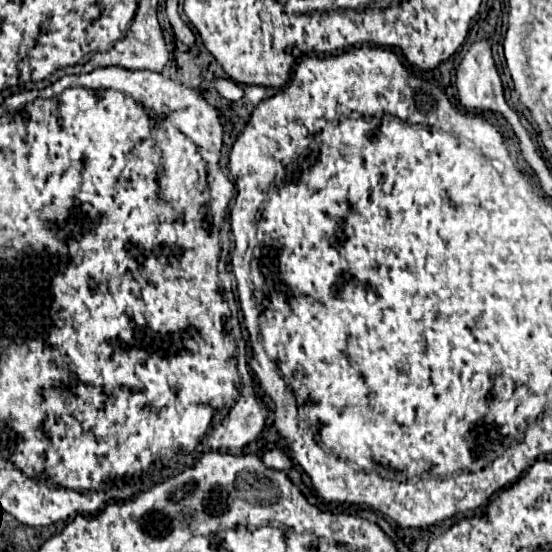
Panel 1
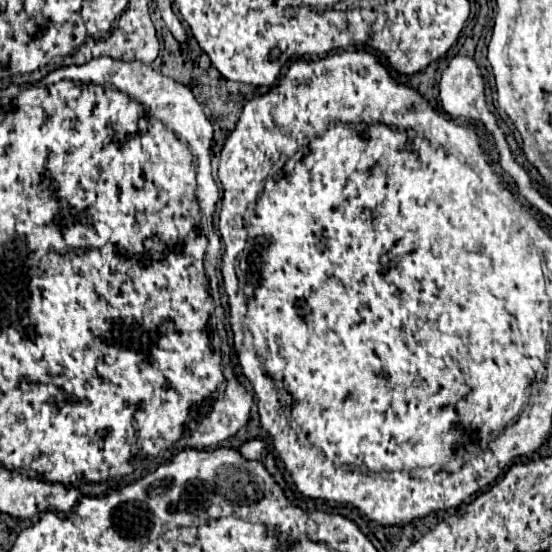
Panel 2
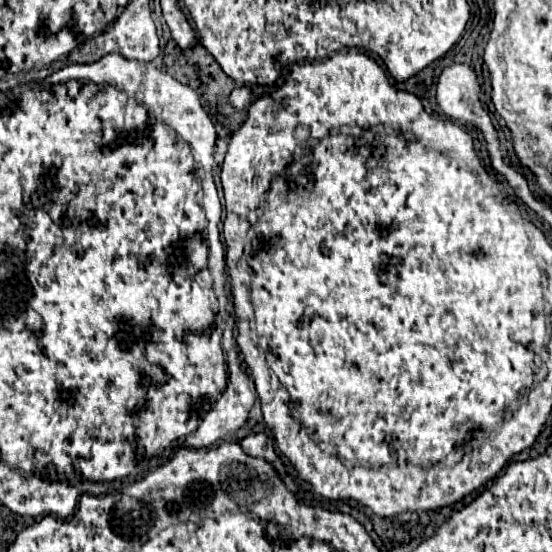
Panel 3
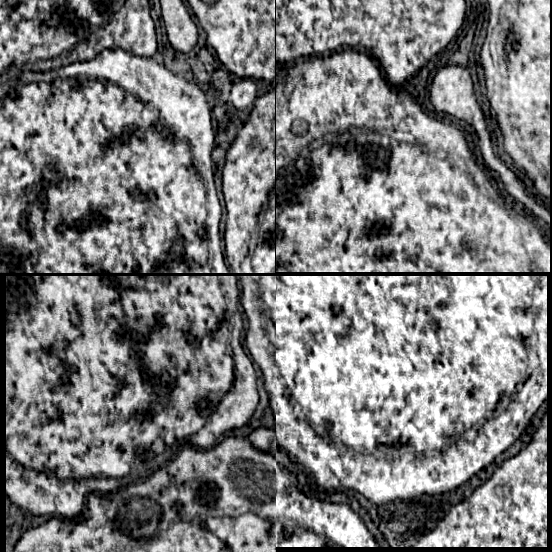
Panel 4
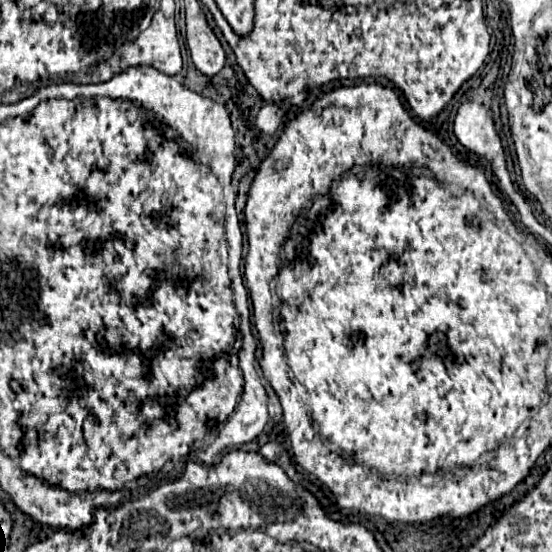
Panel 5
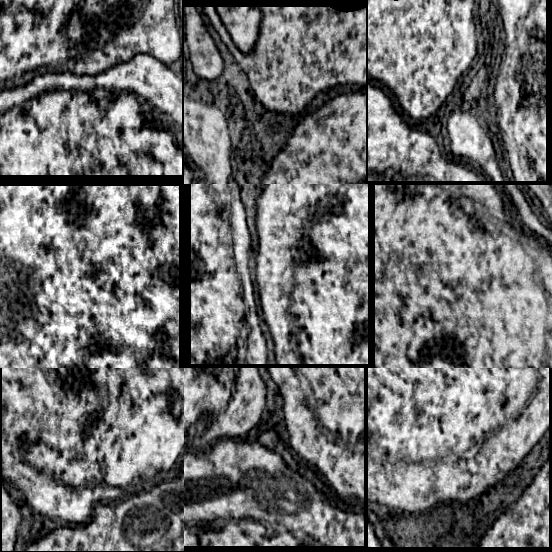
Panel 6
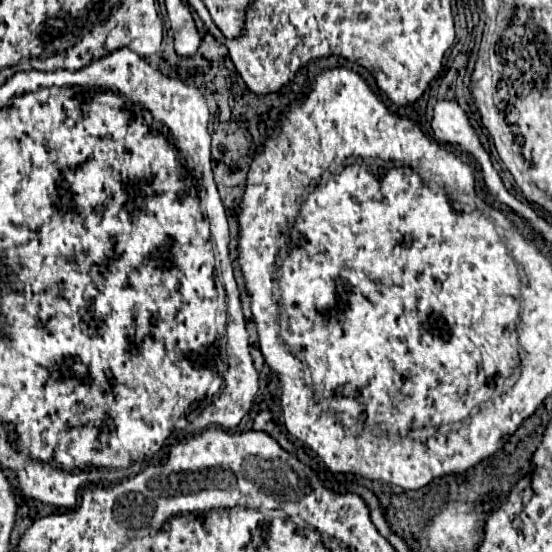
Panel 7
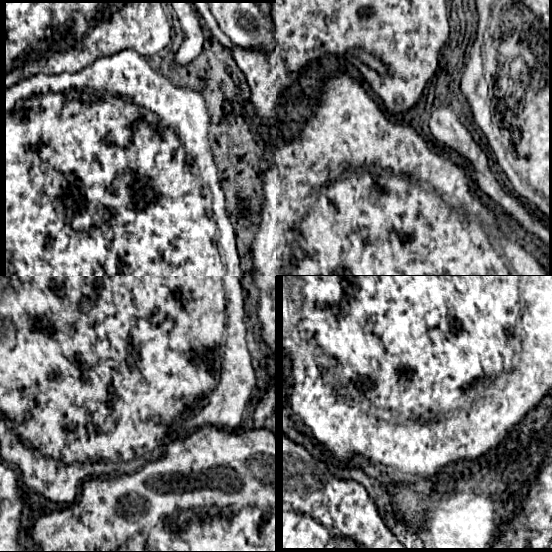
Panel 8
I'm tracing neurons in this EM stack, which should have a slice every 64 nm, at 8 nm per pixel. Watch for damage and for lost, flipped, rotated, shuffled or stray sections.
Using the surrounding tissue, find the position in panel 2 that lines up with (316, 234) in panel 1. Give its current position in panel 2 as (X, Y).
(300, 234)

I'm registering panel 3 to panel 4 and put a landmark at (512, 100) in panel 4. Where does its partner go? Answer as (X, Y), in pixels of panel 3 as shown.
(515, 105)

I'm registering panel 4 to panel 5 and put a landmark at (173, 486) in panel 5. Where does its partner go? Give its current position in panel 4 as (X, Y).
(167, 469)

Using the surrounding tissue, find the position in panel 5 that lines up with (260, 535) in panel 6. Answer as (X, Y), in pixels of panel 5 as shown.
(265, 543)

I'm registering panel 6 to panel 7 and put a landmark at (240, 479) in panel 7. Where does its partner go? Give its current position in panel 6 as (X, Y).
(245, 490)

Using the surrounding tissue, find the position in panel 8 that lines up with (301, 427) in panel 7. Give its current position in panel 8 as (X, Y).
(307, 422)

